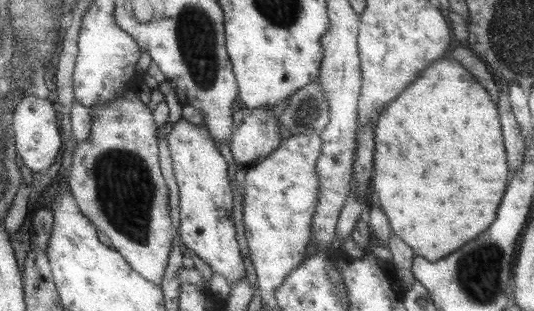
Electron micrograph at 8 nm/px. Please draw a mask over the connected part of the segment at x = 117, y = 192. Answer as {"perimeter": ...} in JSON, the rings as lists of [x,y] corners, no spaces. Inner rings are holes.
{"perimeter":[[[128,89],[128,97],[120,97],[110,105],[102,105],[94,111],[94,125],[90,139],[76,145],[70,169],[70,189],[76,195],[84,215],[100,229],[100,233],[112,239],[112,247],[118,249],[134,269],[146,279],[162,285],[164,275],[172,259],[172,249],[176,247],[176,223],[172,217],[172,195],[168,195],[166,179],[160,171],[160,149],[158,149],[158,125],[154,119],[154,107],[134,99],[134,89]]]}

